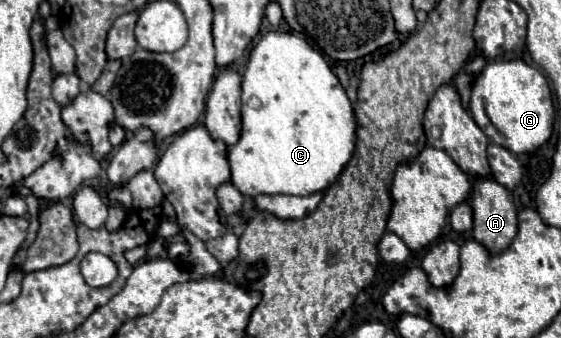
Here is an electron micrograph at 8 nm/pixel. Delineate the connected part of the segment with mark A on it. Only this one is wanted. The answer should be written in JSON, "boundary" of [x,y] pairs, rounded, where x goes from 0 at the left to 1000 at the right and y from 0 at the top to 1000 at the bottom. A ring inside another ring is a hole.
{"boundary":[[[850,527],[843,538],[843,574],[840,574],[840,615],[843,615],[843,704],[857,716],[875,751],[886,751],[900,740],[911,710],[922,692],[922,621],[914,598],[914,574],[882,538],[879,527]]]}

